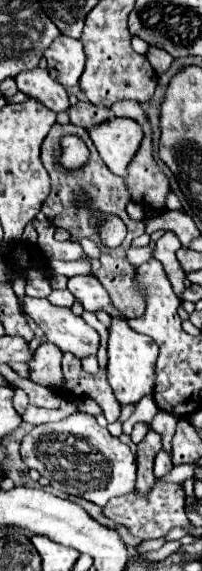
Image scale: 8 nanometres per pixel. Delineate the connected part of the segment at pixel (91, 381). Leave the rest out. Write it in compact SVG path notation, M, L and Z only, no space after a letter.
M70 352L64 353L63 378L65 386L69 386L69 396L73 398L91 398L95 400L107 422L115 422L121 414L121 406L117 404L113 390L107 384L107 374L105 370L99 370L97 374L87 374L81 368L79 358Z

